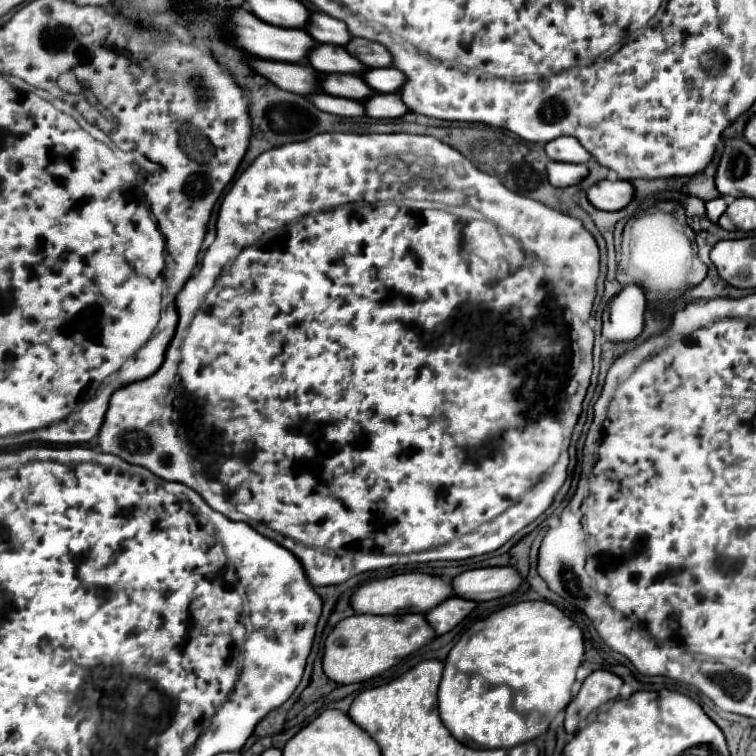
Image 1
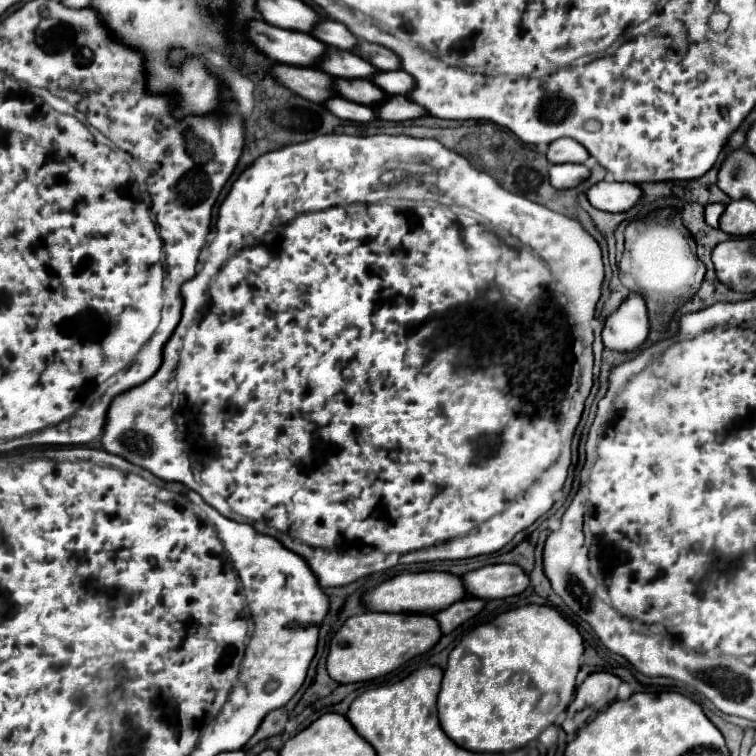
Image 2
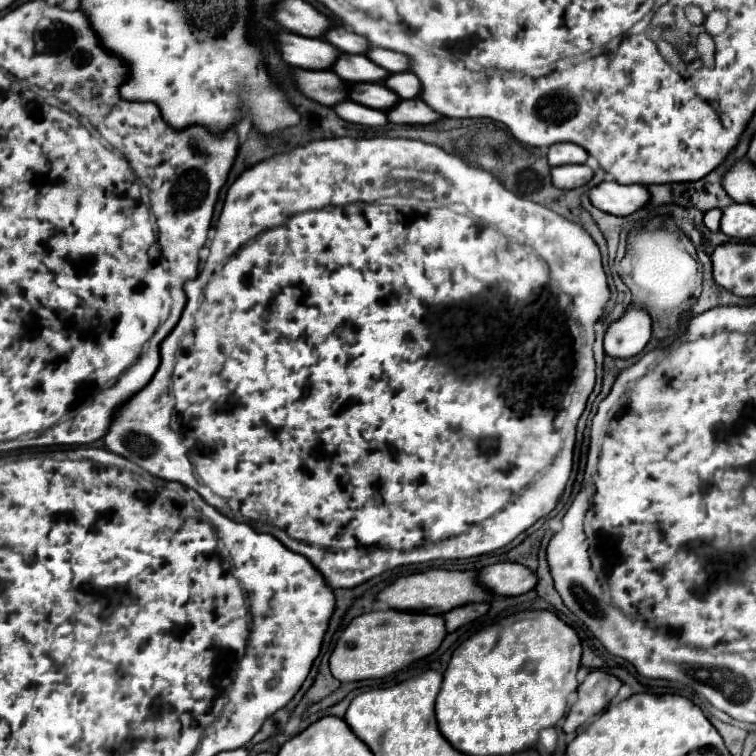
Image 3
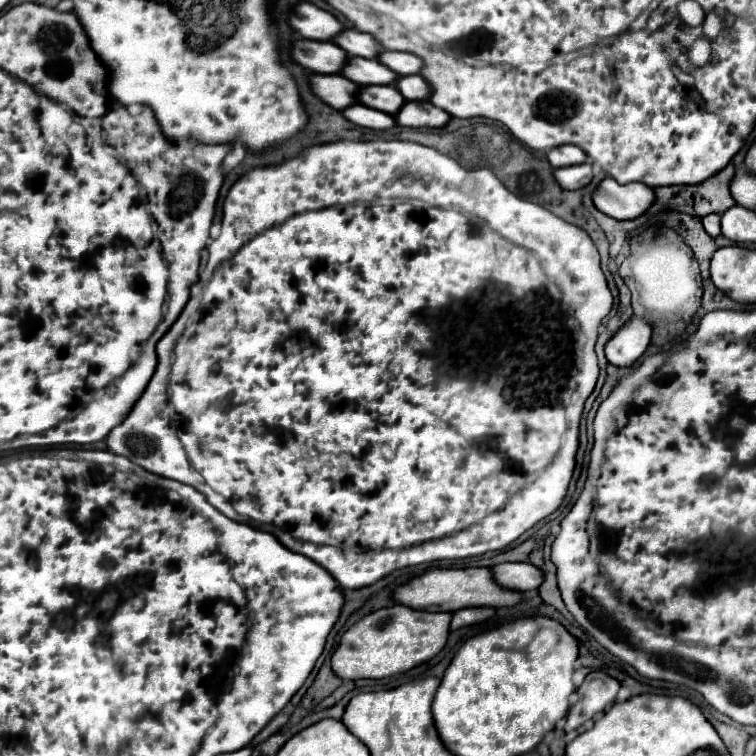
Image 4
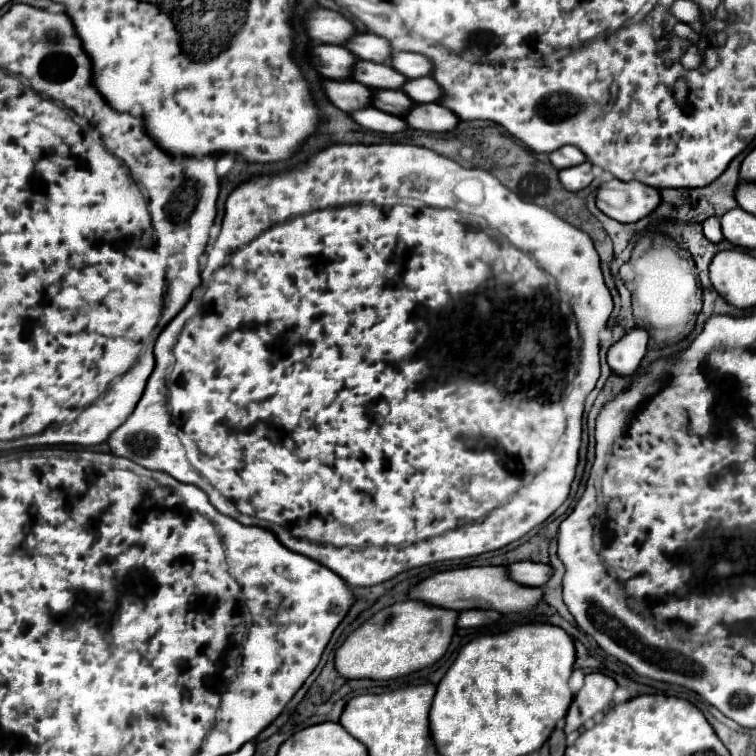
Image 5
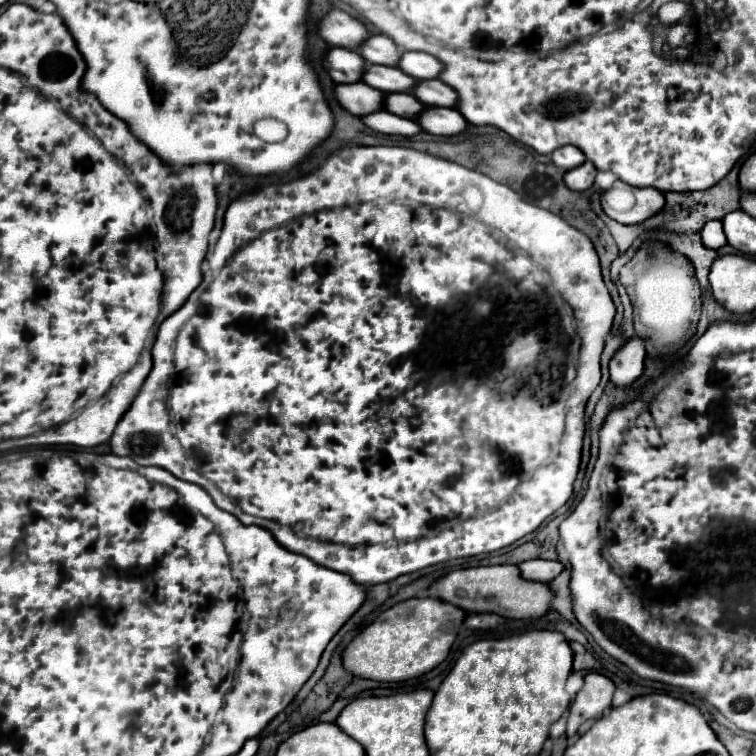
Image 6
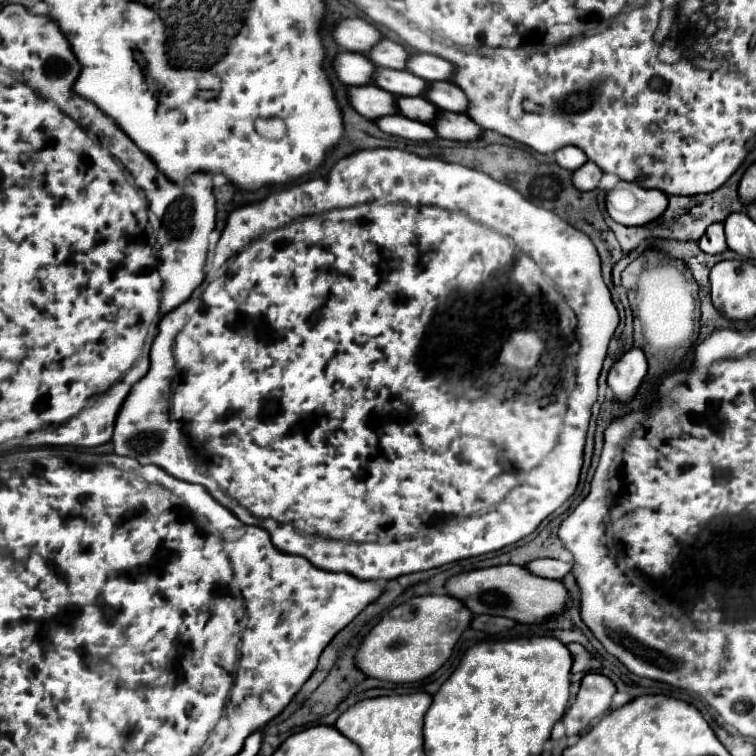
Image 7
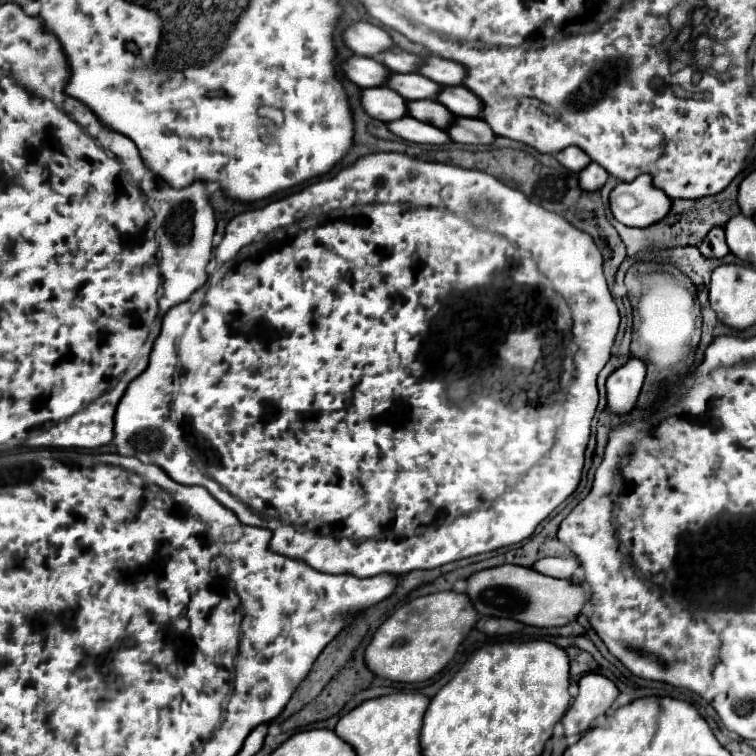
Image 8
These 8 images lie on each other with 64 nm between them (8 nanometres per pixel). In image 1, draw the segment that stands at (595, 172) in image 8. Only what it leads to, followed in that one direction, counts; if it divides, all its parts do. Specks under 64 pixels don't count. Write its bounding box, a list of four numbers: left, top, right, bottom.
[548,162,588,188]

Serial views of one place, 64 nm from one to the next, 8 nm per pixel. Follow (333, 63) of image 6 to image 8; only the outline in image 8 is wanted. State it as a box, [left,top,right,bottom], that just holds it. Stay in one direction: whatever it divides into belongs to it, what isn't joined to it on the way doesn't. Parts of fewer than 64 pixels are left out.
[342,56,388,88]

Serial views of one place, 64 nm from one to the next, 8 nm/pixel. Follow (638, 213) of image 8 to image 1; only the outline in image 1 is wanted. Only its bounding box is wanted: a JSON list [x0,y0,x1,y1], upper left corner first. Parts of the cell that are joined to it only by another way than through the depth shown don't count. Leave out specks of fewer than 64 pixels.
[588,180,634,210]

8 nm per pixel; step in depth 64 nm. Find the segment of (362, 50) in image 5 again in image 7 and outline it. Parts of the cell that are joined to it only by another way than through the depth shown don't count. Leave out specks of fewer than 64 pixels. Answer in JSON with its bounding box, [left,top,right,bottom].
[368,38,408,70]

